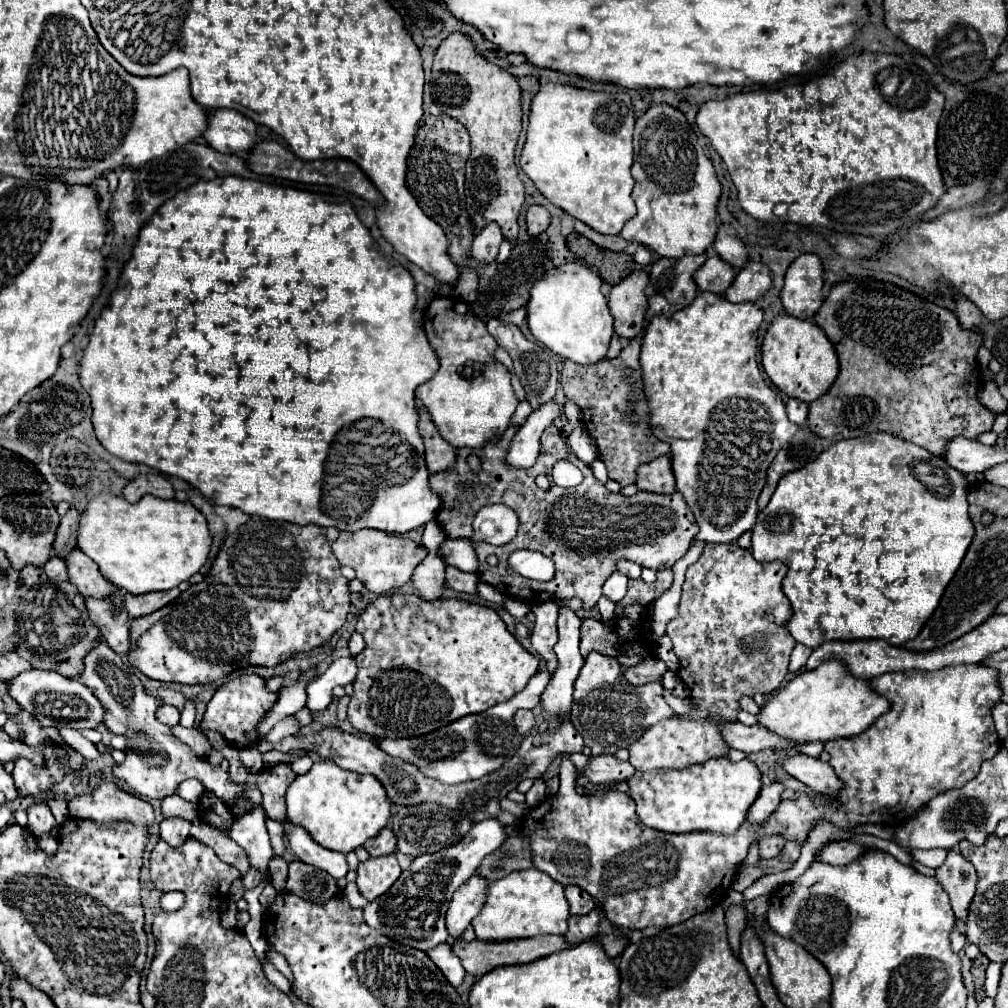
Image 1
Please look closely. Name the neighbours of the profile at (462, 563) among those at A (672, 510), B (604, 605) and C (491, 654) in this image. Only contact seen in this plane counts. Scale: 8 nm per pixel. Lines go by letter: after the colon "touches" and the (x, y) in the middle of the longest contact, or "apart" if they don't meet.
A: touches (475, 555)
B: apart
C: apart

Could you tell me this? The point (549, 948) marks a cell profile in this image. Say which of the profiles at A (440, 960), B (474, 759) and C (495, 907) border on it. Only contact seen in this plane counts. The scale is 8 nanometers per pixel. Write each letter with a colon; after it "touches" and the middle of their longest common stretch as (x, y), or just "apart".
A: touches (457, 957)
B: apart
C: touches (519, 938)

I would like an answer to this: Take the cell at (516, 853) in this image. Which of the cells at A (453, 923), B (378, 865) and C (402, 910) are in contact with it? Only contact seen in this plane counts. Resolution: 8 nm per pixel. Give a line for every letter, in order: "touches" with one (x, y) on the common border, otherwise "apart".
A: touches (482, 877)
B: apart
C: touches (489, 853)

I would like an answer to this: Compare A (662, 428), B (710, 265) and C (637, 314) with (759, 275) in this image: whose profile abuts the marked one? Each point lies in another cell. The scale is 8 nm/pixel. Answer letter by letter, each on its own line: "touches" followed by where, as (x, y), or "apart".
A: touches (738, 302)
B: touches (731, 282)
C: apart

